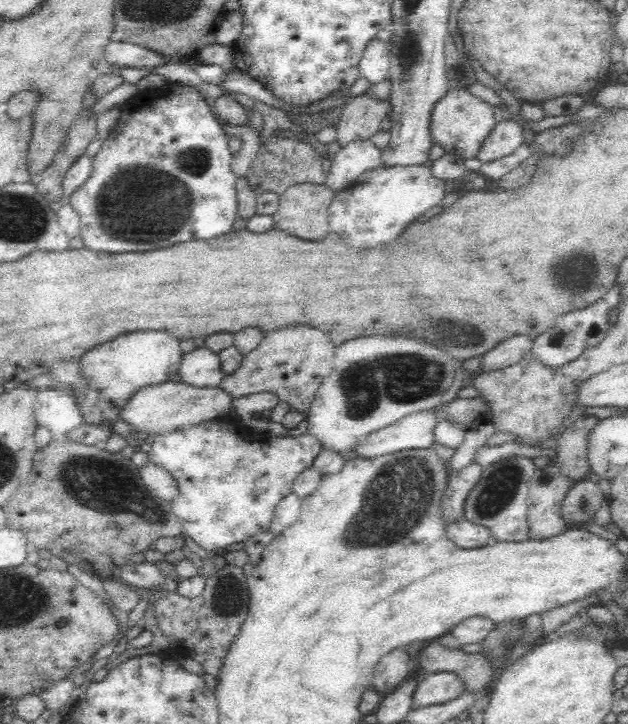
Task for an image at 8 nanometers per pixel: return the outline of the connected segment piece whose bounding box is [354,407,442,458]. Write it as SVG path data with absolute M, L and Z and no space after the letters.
M436 407L409 412L393 425L372 432L354 452L370 458L398 450L430 448L434 443L434 428L441 419Z

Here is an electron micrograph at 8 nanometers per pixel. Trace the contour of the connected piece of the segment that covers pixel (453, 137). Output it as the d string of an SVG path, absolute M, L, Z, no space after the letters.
M450 88L449 94L438 102L432 112L430 129L432 129L434 144L442 146L444 152L468 159L478 156L484 140L490 136L496 124L493 107L488 102L470 94L468 90Z

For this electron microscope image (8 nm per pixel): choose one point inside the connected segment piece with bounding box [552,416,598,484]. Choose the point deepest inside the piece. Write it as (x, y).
(570, 459)

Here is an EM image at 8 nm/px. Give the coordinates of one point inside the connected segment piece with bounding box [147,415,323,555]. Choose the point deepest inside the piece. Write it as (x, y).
(229, 481)

